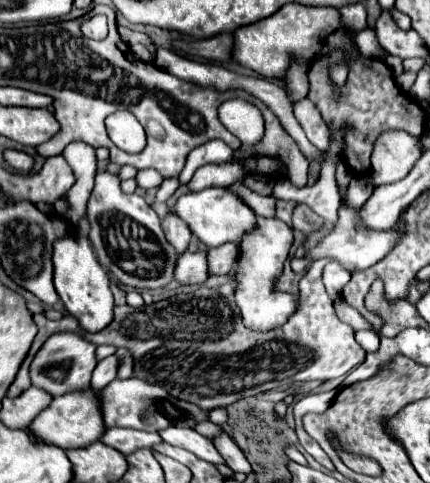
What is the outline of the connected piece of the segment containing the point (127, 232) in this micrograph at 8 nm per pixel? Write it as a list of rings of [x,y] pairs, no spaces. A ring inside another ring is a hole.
[[[108,171],[96,175],[96,185],[78,231],[90,239],[100,265],[124,285],[136,289],[158,289],[166,287],[174,279],[176,251],[166,241],[158,215],[140,195],[122,193],[120,179],[116,175]]]

